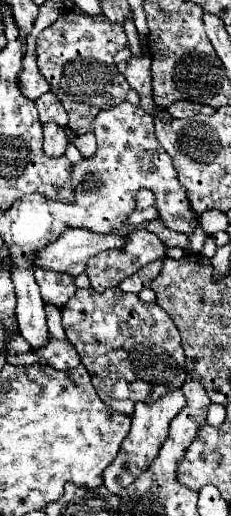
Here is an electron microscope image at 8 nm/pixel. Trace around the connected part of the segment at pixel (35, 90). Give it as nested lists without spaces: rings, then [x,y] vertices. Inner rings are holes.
[[[31,30],[27,36],[27,50],[25,50],[25,58],[23,58],[23,70],[19,74],[19,86],[25,98],[35,100],[41,94],[45,94],[49,90],[47,80],[41,76],[41,72],[37,70],[37,54],[35,54],[35,40],[37,40],[37,30]]]

